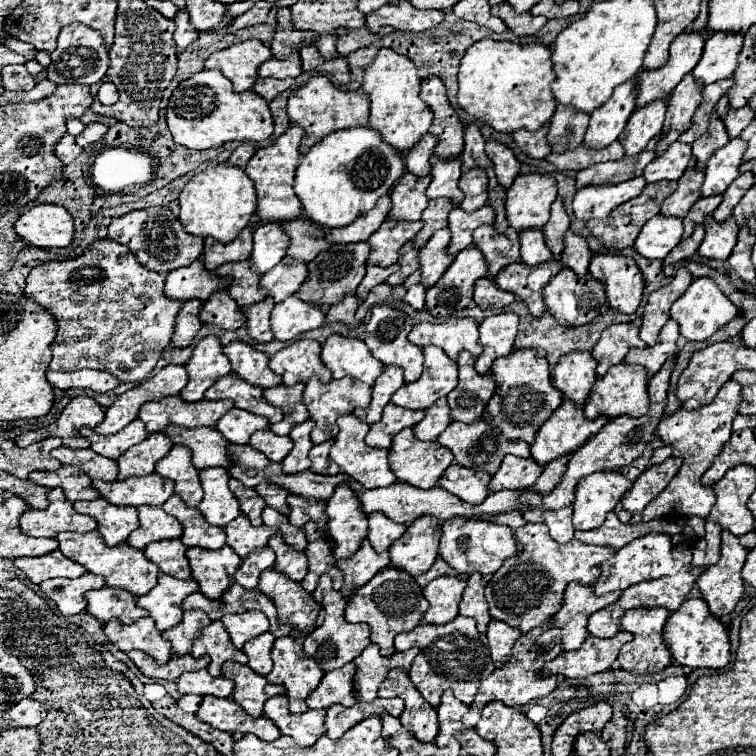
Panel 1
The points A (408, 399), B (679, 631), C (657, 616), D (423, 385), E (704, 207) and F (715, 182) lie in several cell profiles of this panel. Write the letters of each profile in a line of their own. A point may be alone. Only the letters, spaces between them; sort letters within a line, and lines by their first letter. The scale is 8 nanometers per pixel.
A D
B
C
E
F

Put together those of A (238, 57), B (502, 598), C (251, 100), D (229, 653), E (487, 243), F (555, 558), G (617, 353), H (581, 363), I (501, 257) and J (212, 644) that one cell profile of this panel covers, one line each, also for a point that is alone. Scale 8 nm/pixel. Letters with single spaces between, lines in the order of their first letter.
A
B F
C
D J
E I
G
H

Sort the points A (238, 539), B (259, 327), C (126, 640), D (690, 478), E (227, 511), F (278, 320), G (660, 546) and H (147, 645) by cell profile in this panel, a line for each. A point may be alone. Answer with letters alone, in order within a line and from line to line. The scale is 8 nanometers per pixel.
A
B
C H
D
E
F
G

